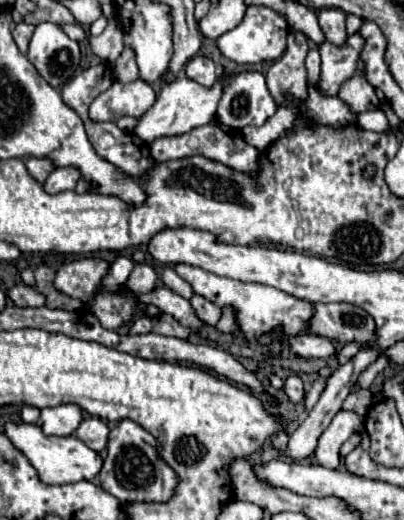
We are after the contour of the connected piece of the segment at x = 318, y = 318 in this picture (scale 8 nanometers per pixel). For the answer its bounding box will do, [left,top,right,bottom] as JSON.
[305,302,375,346]

